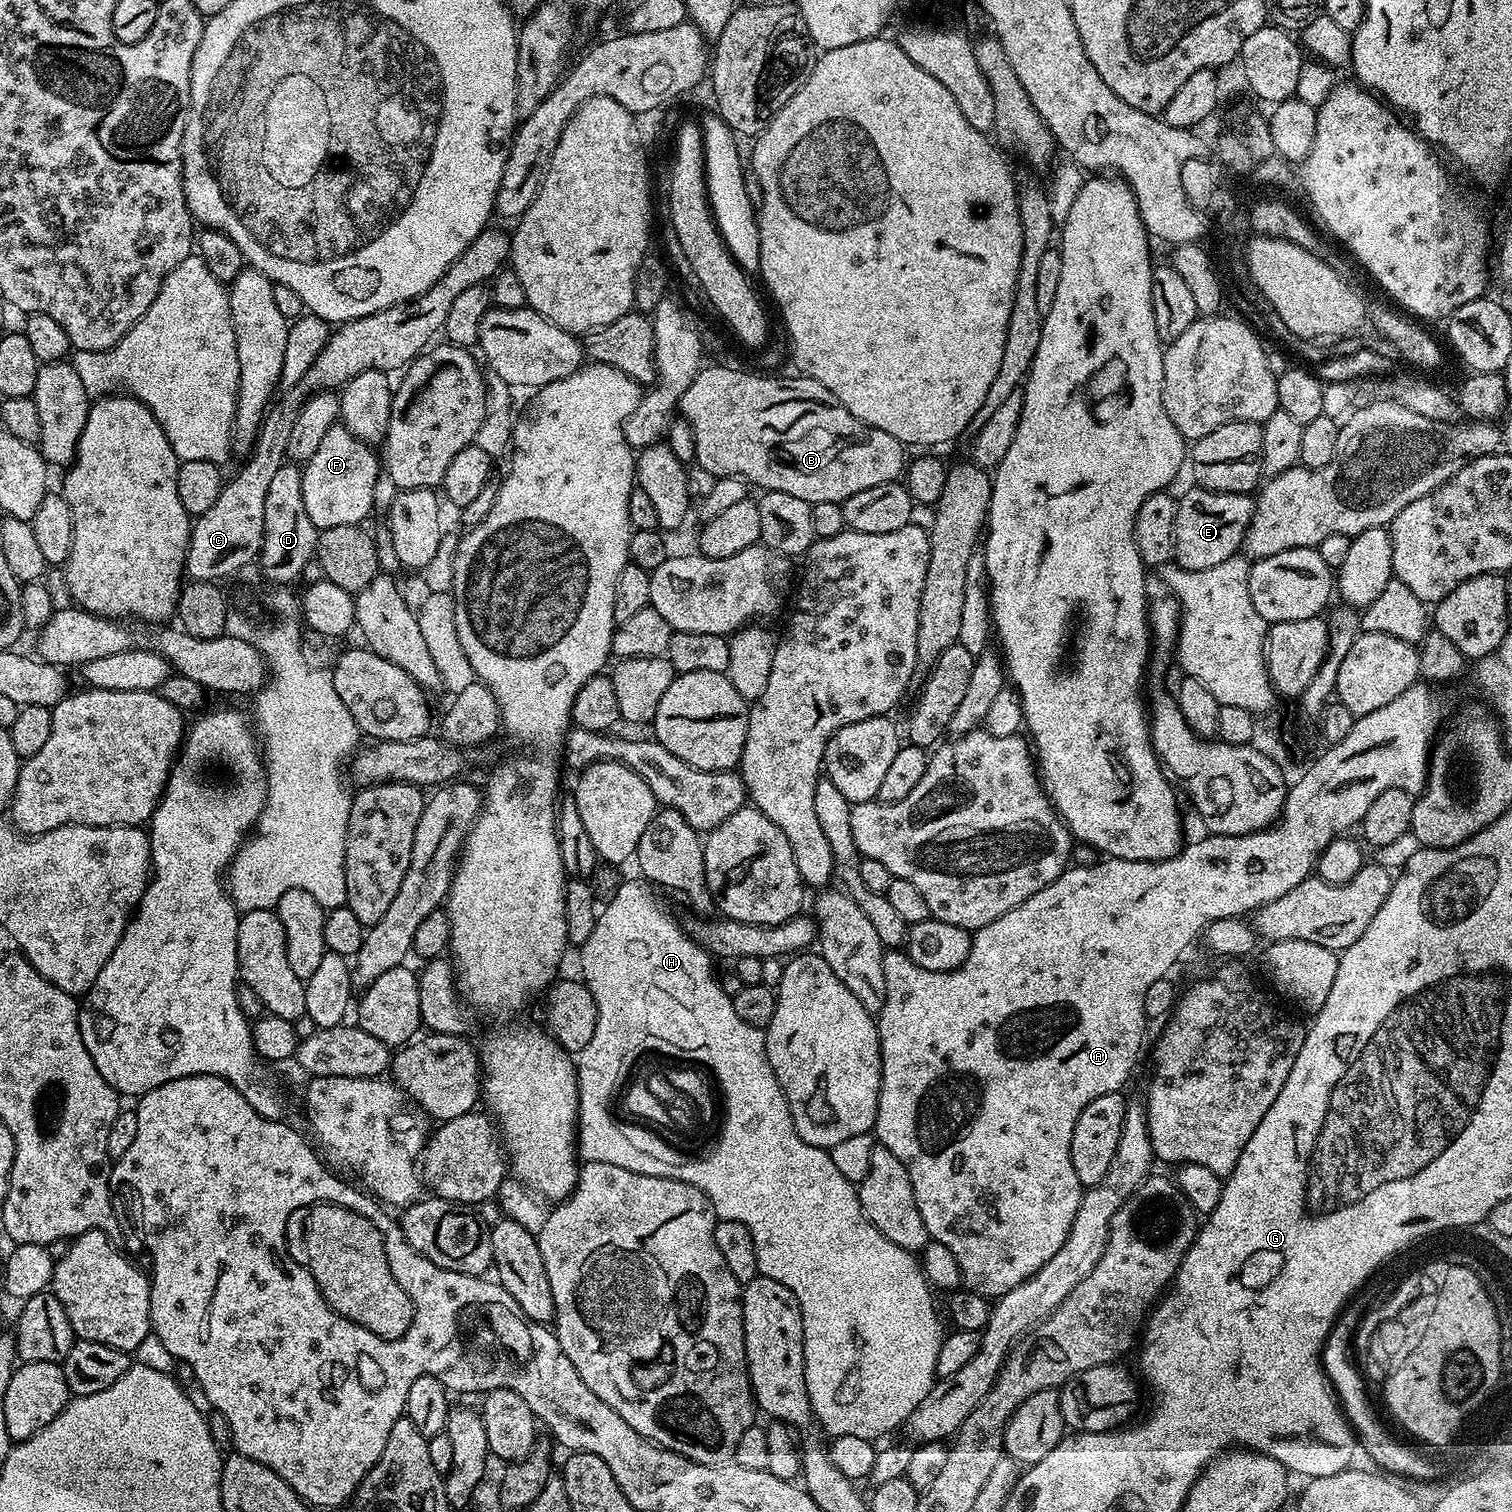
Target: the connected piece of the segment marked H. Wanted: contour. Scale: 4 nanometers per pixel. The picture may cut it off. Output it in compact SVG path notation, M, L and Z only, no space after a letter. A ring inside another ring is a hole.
M639 879L636 880L628 880L625 884L617 886L616 897L614 897L613 900L605 906L605 908L603 905L603 907L599 909L596 917L596 925L590 934L590 938L586 938L586 942L579 945L578 948L578 952L580 952L581 972L579 975L582 977L583 983L587 984L590 994L594 994L594 1002L598 1006L598 1026L594 1026L594 1038L590 1038L590 1043L588 1043L588 1045L579 1052L574 1060L576 1066L576 1081L578 1082L578 1090L580 1091L580 1119L578 1121L579 1159L584 1162L589 1160L593 1160L594 1162L610 1162L610 1166L622 1166L626 1170L634 1170L638 1174L657 1176L658 1178L670 1178L671 1180L681 1180L687 1184L692 1184L695 1188L702 1190L706 1194L706 1198L712 1204L712 1209L717 1212L719 1219L737 1220L748 1227L750 1230L750 1238L754 1238L754 1254L756 1255L760 1275L765 1276L766 1278L774 1278L774 1282L782 1282L782 1286L786 1286L792 1291L794 1298L798 1298L798 1306L802 1310L802 1326L804 1327L804 1377L806 1378L806 1394L810 1398L810 1406L812 1407L812 1415L815 1423L817 1425L820 1423L821 1426L829 1432L829 1437L832 1438L845 1436L846 1434L854 1434L858 1438L872 1438L875 1437L875 1432L888 1432L891 1428L899 1429L901 1425L903 1425L904 1421L908 1419L908 1413L913 1412L916 1408L918 1394L929 1392L933 1384L935 1384L938 1379L936 1374L936 1363L938 1362L938 1350L940 1349L942 1331L940 1332L940 1320L936 1317L936 1304L932 1301L932 1295L934 1295L934 1292L928 1281L924 1279L924 1269L921 1268L919 1259L917 1259L913 1253L902 1250L902 1246L894 1246L894 1242L890 1242L890 1238L883 1236L880 1231L877 1230L877 1228L874 1227L874 1225L872 1225L866 1217L864 1217L864 1211L860 1205L860 1193L857 1185L846 1182L846 1178L842 1178L841 1172L834 1167L831 1151L819 1148L818 1146L810 1146L810 1142L802 1142L802 1138L798 1138L798 1134L794 1130L794 1122L792 1121L792 1115L790 1114L790 1106L782 1094L782 1086L778 1086L778 1078L774 1078L774 1070L768 1061L766 1046L764 1045L765 1029L750 1026L750 1022L742 1022L742 1018L738 1018L738 1014L735 1013L734 1006L732 1005L732 997L727 996L727 994L724 993L721 981L719 979L715 980L715 978L712 977L712 963L714 963L713 957L709 955L709 953L705 952L704 949L692 939L691 935L685 931L685 929L684 932L680 929L679 922L676 921L670 913L668 913L667 906L664 905L658 897L656 897L656 895L658 895L657 889L649 886L647 883L641 882ZM642 1050L662 1050L664 1053L670 1054L671 1056L682 1056L697 1060L700 1065L707 1069L707 1071L709 1068L709 1070L716 1075L716 1080L720 1083L717 1084L718 1091L724 1095L724 1129L722 1130L719 1140L716 1141L716 1149L714 1150L714 1154L710 1154L710 1158L702 1158L701 1160L695 1160L694 1158L686 1158L685 1160L667 1160L666 1158L657 1158L657 1156L652 1156L651 1154L642 1154L642 1150L637 1150L636 1147L633 1146L628 1139L626 1139L626 1131L623 1127L621 1127L618 1123L617 1117L614 1115L614 1101L617 1099L618 1093L621 1089L629 1083L630 1077L633 1075L634 1069L637 1067L636 1059L638 1058L638 1054L642 1054Z

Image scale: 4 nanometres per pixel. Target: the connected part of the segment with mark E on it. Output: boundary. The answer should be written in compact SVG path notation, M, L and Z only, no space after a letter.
M1192 486L1192 489L1176 500L1174 518L1175 563L1186 570L1210 570L1241 551L1244 535L1250 526L1250 518L1256 509L1256 501L1242 492L1212 492L1208 488Z

